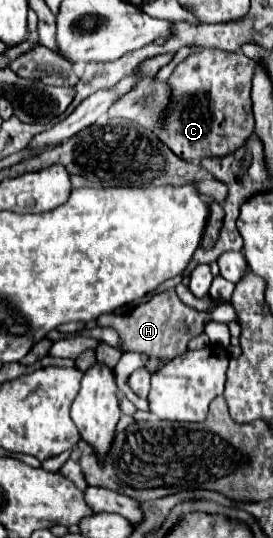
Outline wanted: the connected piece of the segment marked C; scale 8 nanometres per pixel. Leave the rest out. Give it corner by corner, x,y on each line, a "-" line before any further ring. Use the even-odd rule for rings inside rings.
198,50
176,66
168,84
172,86
172,108
168,124
158,138
182,160
224,156
234,152
254,132
250,82
256,62
240,52

